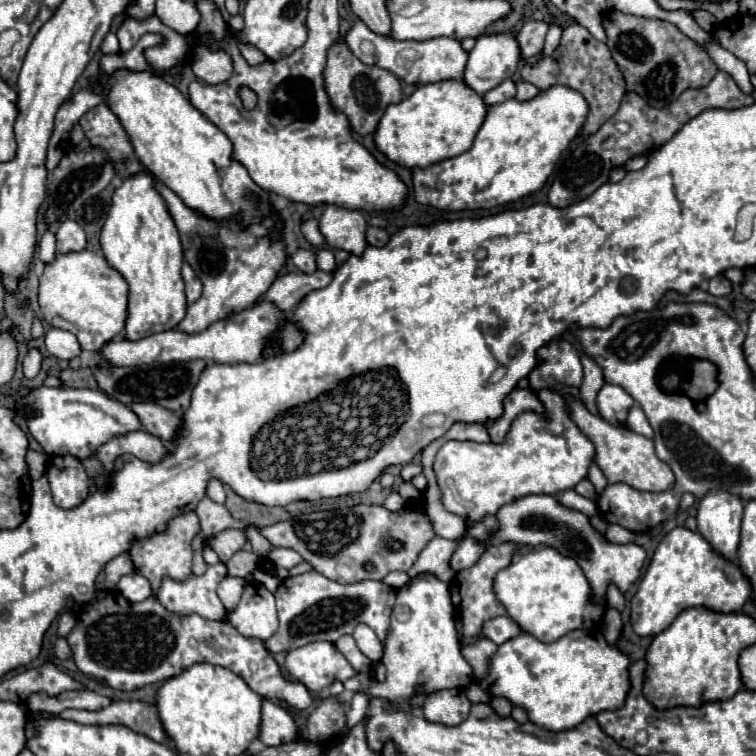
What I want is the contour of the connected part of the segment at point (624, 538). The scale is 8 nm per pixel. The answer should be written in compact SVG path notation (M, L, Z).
M611 524L607 528L605 536L607 536L609 542L615 542L615 544L629 544L629 542L635 540L635 532L631 532L627 528L621 528L619 524Z

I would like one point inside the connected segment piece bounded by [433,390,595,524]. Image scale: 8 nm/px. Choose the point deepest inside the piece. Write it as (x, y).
(546, 453)

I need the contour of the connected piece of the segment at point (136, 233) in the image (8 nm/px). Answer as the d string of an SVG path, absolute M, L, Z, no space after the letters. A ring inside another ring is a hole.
M147 174L123 180L113 194L109 216L99 236L105 260L129 284L125 340L141 340L157 332L173 330L185 318L187 300L181 278L183 248L171 214Z

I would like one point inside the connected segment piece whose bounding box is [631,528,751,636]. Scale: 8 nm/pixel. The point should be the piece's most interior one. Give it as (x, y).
(684, 571)

